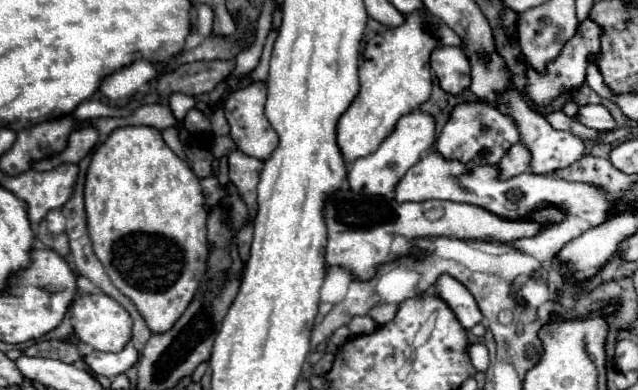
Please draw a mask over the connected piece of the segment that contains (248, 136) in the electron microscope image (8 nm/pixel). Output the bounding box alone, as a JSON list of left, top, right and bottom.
[225,83,279,161]

